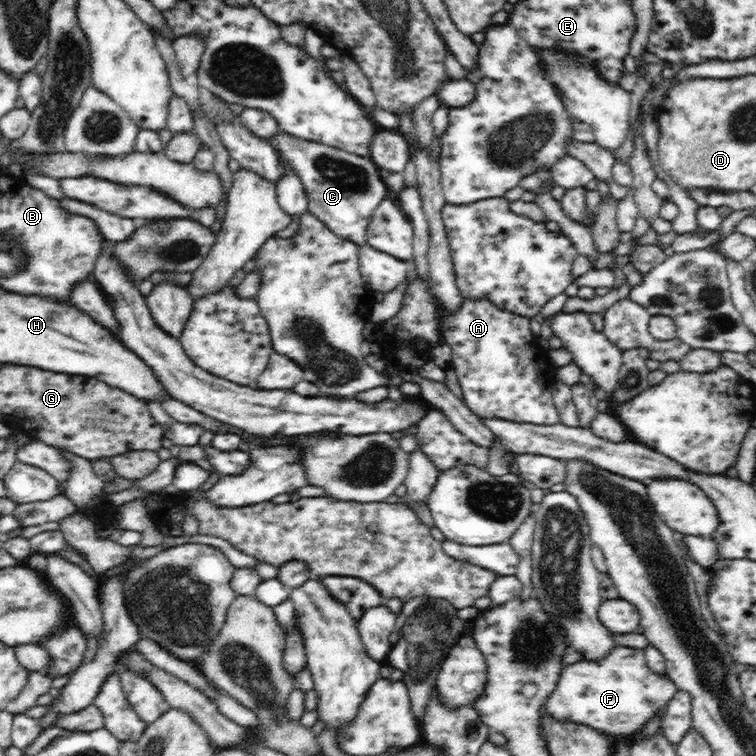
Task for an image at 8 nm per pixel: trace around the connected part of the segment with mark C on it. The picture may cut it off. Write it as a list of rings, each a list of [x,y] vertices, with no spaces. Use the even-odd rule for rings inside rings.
[[[284,132],[266,140],[285,158],[285,162],[302,181],[309,202],[308,212],[337,236],[364,245],[372,213],[388,192],[388,187],[380,177],[380,168],[369,157],[356,156]]]

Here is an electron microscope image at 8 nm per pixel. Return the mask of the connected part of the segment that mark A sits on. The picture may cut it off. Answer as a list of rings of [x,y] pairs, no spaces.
[[[464,297],[462,306],[456,312],[443,314],[443,309],[440,312],[441,340],[451,348],[451,367],[458,375],[463,401],[474,414],[481,419],[501,418],[534,425],[552,426],[561,423],[552,398],[556,366],[547,357],[548,345],[541,342],[541,338],[536,337],[530,328],[530,318],[500,310],[487,298],[470,300]]]

